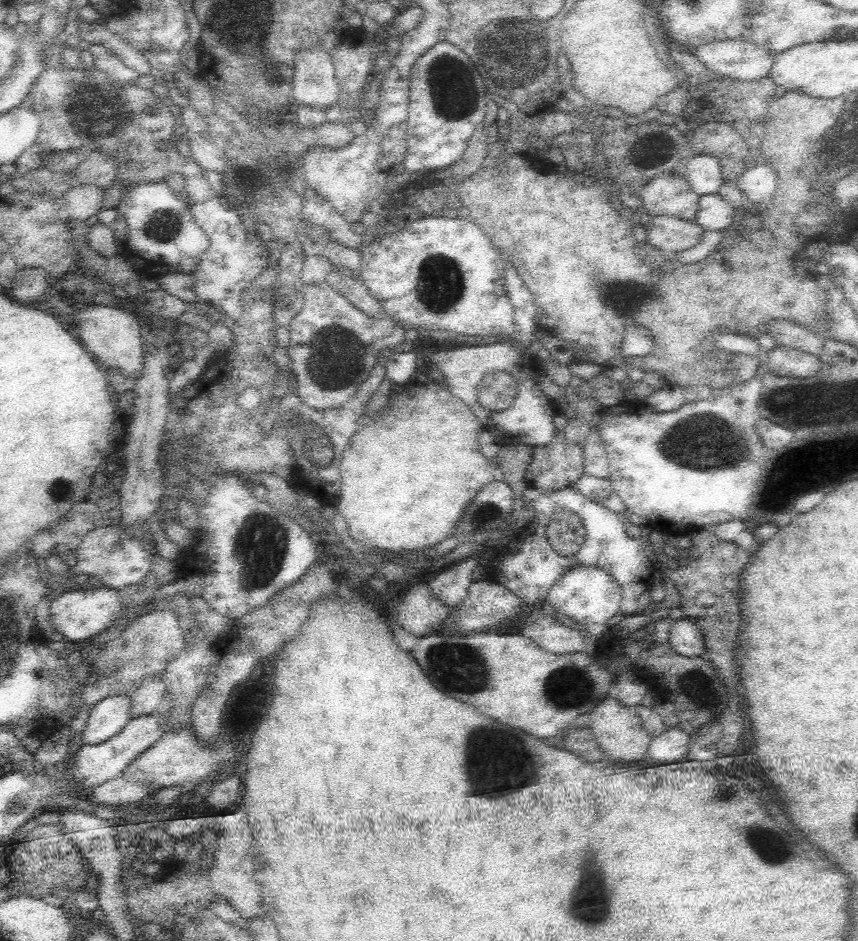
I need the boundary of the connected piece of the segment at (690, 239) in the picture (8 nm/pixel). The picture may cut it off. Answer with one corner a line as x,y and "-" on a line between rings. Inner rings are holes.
651,215
643,218
648,244
660,252
690,250
703,238
703,228
694,221
685,221
670,215

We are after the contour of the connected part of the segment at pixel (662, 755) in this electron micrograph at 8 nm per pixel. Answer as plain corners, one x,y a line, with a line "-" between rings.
680,726
668,727
651,740
646,758
650,764
673,763
687,758
690,735

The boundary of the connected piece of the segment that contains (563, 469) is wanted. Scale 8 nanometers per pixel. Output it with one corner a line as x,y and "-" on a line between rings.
556,433
550,444
533,447
533,457
528,465
525,480
528,486
538,488
542,492
556,492
568,485
573,486
584,474
583,447

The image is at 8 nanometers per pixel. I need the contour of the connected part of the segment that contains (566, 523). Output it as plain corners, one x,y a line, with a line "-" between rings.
559,508
549,520
546,534
552,548
565,557
573,557
585,539
585,526
572,511

